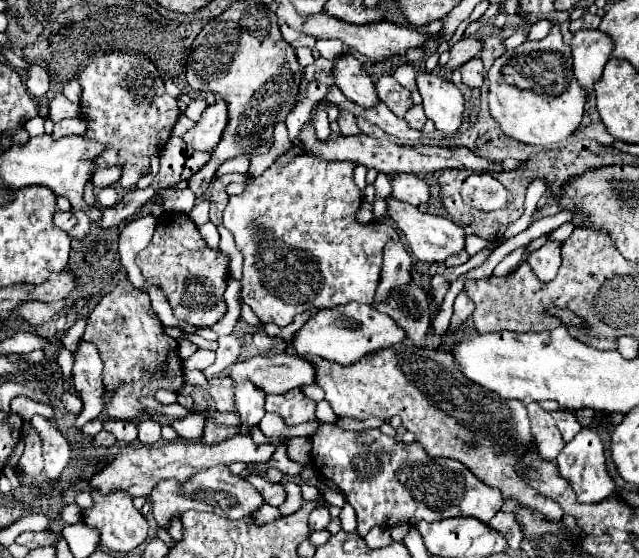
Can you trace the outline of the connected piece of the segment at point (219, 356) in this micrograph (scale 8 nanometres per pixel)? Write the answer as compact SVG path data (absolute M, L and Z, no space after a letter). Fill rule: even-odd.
M235 333L230 335L220 336L218 339L218 348L216 350L216 359L211 366L203 371L207 379L210 379L216 375L220 369L226 367L226 362L236 362L241 354L241 346L244 345L244 341Z

